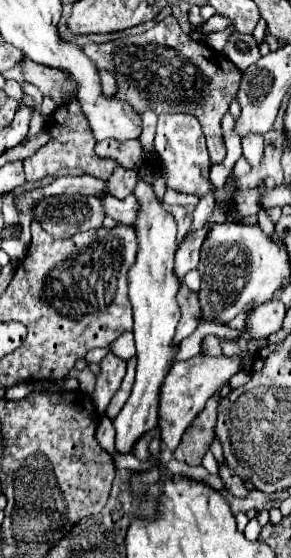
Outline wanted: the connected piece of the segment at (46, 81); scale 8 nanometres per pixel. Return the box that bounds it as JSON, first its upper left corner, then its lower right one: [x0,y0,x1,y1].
[24,58,76,106]

